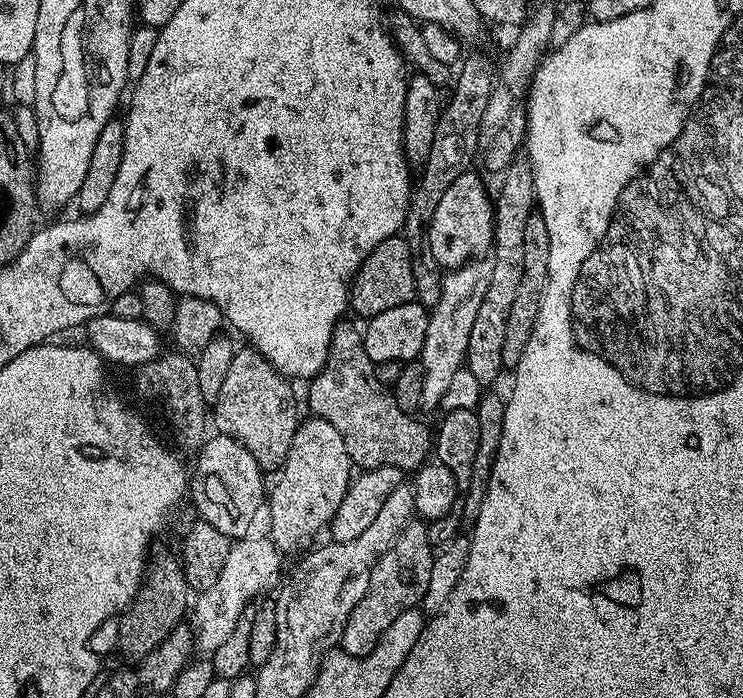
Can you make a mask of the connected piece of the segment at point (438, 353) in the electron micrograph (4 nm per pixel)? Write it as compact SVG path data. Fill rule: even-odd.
M476 258L460 268L451 269L441 279L440 297L428 313L426 339L422 342L418 357L422 366L422 405L425 409L436 408L443 402L456 375L465 367L470 346L470 329L474 326L474 318L478 318L478 309L482 306L482 298L486 298L491 277L491 259Z

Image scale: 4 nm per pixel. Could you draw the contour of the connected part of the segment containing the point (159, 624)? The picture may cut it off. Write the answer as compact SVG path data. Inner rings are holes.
M156 553L149 559L144 579L137 592L137 598L129 604L127 610L119 617L118 648L134 662L142 660L152 653L173 629L181 625L190 606L190 589L186 582L184 568L172 553ZM189 596L189 600L188 600Z

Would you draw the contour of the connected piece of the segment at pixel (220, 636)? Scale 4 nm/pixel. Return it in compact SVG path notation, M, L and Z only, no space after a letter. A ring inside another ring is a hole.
M240 538L233 543L230 554L226 554L226 566L222 566L222 574L218 574L218 582L214 582L210 590L199 593L191 605L190 627L194 633L195 647L199 651L200 648L204 651L201 653L211 654L218 650L218 646L222 646L222 642L226 642L226 638L234 634L234 626L238 626L238 622L249 611L253 601L263 597L276 579L281 579L280 549L271 539L252 539Z

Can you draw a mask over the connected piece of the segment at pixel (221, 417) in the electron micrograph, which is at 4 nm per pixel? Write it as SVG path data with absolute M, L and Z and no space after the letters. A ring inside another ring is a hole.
M251 346L241 347L234 354L230 370L222 382L222 390L218 390L218 398L210 408L211 419L212 416L216 419L215 431L242 442L242 446L254 454L254 462L258 462L261 470L279 469L290 450L290 442L294 442L298 415L296 416L296 396L288 384L291 384L289 377L282 375L262 353Z

